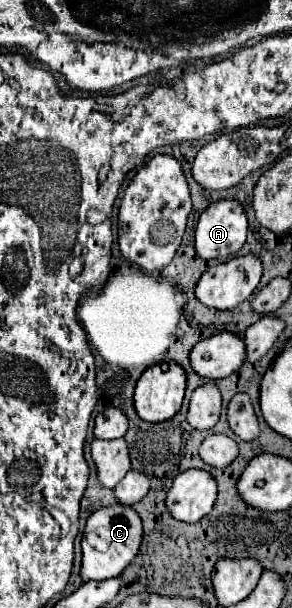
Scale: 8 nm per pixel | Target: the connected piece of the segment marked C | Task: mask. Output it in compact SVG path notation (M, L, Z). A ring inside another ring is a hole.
M115 504L115 506L105 506L93 512L87 520L85 534L81 540L83 546L83 566L81 566L81 578L83 582L87 580L107 580L119 576L127 564L135 558L139 552L143 538L143 526L139 514L131 506Z

